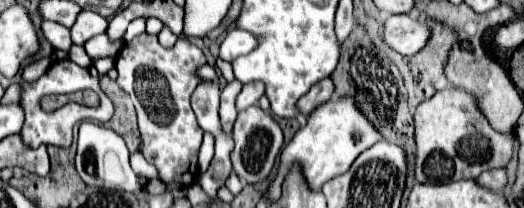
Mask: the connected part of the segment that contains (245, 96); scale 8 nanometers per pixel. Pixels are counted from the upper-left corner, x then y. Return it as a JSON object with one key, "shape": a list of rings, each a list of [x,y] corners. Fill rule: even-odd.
{"shape":[[[246,83],[242,87],[242,91],[238,93],[236,97],[236,109],[242,111],[242,109],[248,109],[250,105],[256,105],[256,101],[264,95],[262,91],[262,83]]]}

